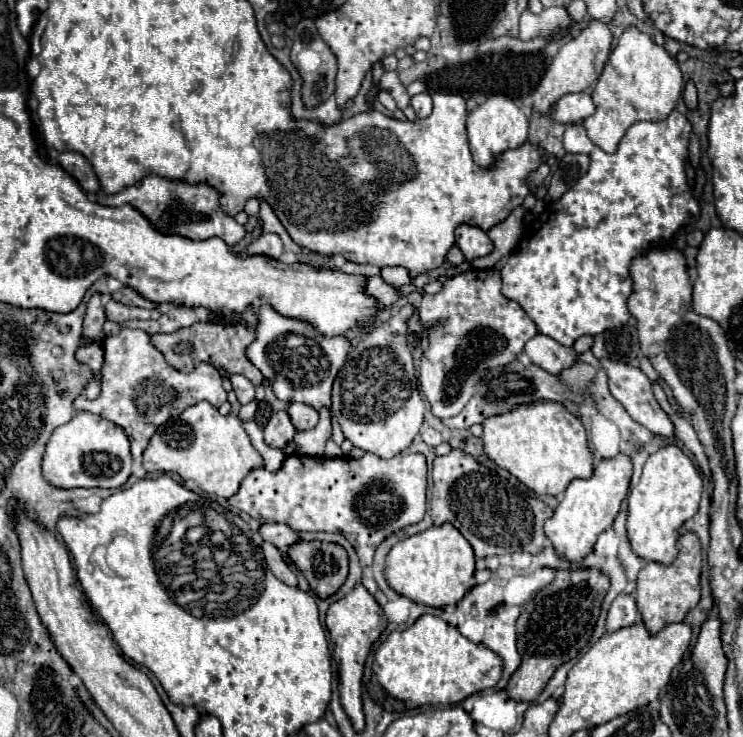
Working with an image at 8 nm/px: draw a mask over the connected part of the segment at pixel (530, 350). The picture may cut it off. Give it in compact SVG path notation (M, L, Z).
M535 334L533 338L529 338L525 344L525 352L535 364L553 374L559 374L561 370L571 366L577 358L571 348L565 348L545 334Z

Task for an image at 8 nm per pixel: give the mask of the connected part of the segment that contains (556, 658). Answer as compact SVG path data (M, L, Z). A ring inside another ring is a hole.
M557 570L551 586L537 592L535 598L525 604L517 620L517 646L521 648L523 662L507 682L505 690L509 698L517 702L533 702L543 692L553 672L587 646L607 588L607 576L597 570Z

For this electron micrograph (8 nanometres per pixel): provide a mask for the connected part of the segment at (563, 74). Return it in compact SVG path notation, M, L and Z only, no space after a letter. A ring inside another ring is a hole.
M593 20L585 30L581 30L579 34L575 34L571 40L567 40L561 50L557 52L557 56L553 58L547 74L543 76L543 80L539 82L537 90L533 92L533 110L537 114L547 114L561 96L569 94L569 92L581 92L587 90L589 86L595 84L595 80L599 78L599 74L603 72L609 48L611 48L611 30L607 24L601 24L599 20Z

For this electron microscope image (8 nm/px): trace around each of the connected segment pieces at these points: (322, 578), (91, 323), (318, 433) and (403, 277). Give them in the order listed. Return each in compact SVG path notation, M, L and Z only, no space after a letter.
M299 540L287 554L319 598L333 596L347 578L347 552L339 544Z
M95 294L87 302L87 316L85 316L85 322L83 322L83 338L101 342L105 338L105 334L103 334L105 320L107 318L105 318L105 310L103 310L103 304L101 304L101 296Z
M319 412L319 422L313 430L297 432L293 438L297 454L305 456L323 456L325 442L331 438L331 414Z
M387 266L383 268L381 272L383 280L393 284L393 286L405 286L405 284L411 284L411 276L409 276L409 270L403 268L403 266Z

